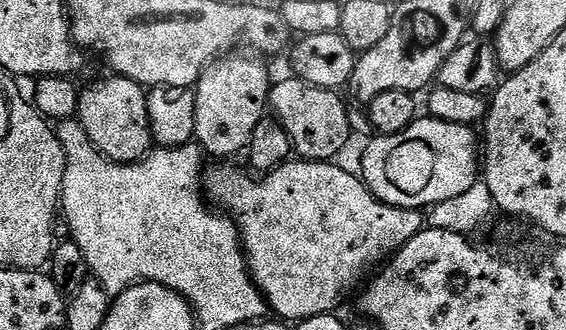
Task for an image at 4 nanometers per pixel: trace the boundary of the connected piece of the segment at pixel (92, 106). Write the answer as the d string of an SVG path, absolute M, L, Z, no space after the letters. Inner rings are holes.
M108 75L105 81L90 86L88 90L85 88L80 94L78 120L98 152L112 161L139 163L154 148L148 93L145 86L125 77Z

